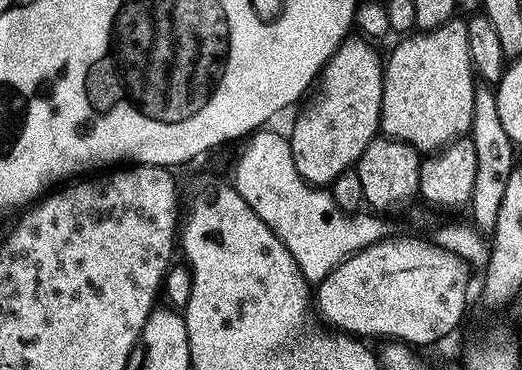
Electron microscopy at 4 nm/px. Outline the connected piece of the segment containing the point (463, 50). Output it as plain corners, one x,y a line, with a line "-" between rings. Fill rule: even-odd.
453,16
433,30
422,30
402,37
383,66
380,133
406,142
418,152
436,152
470,133
475,108
475,73
468,52
467,22

